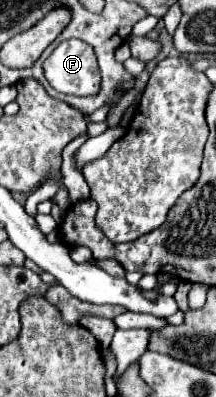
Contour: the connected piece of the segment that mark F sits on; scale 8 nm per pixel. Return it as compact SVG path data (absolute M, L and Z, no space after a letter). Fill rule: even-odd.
M79 39L61 41L45 59L43 73L55 91L81 97L99 93L101 79L95 53Z

